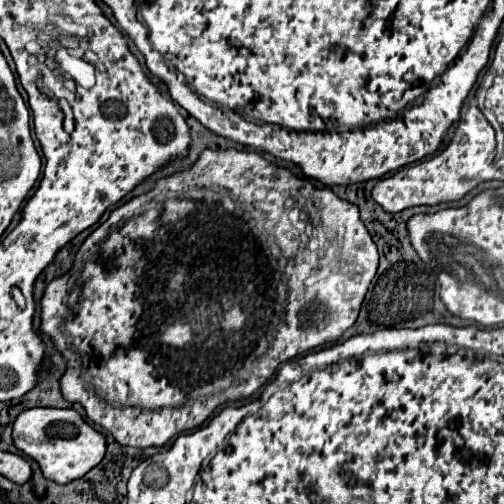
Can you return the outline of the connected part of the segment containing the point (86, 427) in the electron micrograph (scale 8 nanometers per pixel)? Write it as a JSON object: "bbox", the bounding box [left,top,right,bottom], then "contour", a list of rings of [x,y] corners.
{"bbox":[12,408,106,484],"contour":[[[30,408],[24,410],[12,428],[14,446],[26,456],[38,462],[44,478],[56,484],[68,484],[76,478],[82,478],[92,470],[106,454],[106,438],[94,430],[76,410],[70,408]]]}

